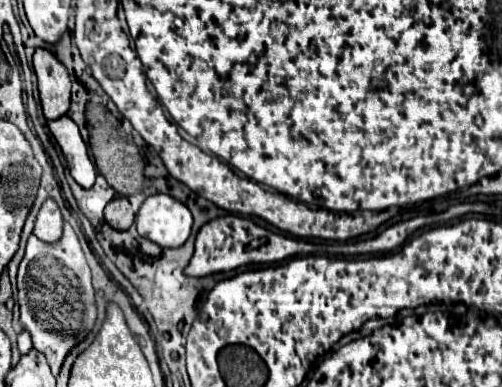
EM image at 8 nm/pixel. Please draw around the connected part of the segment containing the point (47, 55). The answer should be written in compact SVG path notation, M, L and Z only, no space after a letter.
M46 48L34 52L34 72L38 78L38 92L42 112L54 120L68 112L70 106L70 76L66 66Z

